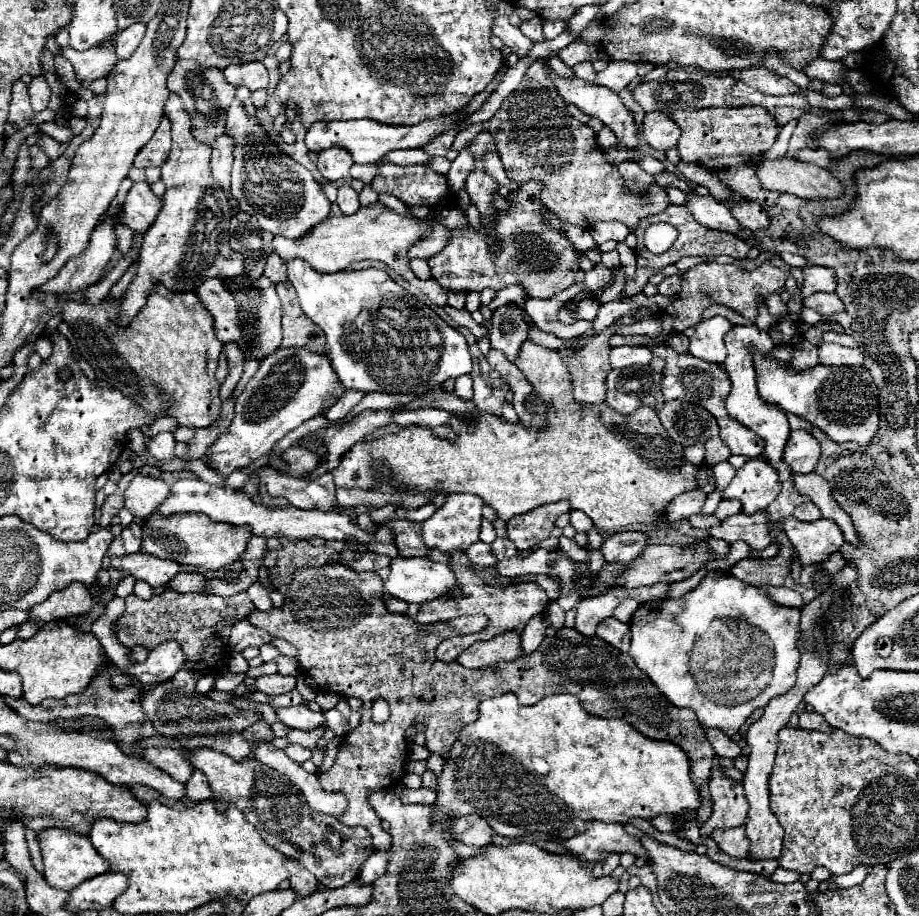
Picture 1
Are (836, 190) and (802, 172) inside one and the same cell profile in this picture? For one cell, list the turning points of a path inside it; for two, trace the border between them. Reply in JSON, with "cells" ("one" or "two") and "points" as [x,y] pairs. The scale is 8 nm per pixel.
{"cells":"one","points":[[825,191]]}

